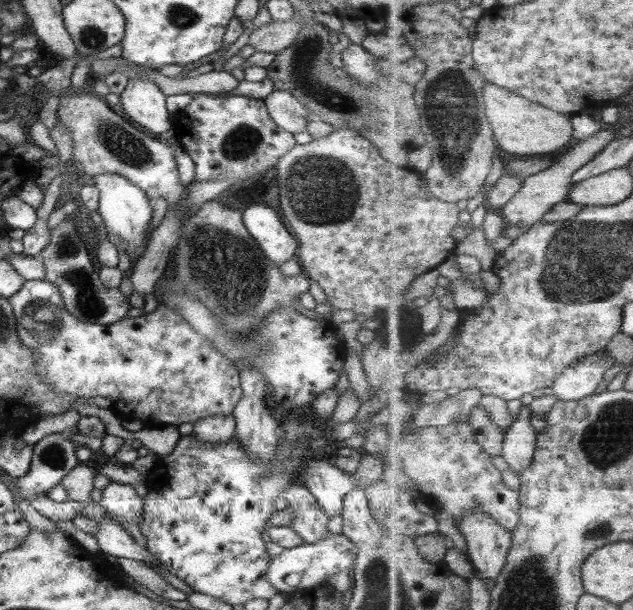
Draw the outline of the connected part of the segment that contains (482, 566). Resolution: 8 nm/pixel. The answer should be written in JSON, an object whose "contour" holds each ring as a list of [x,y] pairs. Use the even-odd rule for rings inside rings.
{"contour":[[[482,510],[466,514],[459,523],[459,531],[465,538],[466,554],[477,571],[476,575],[479,578],[488,578],[494,581],[500,577],[513,544],[511,531],[502,527],[491,515],[485,514]]]}

